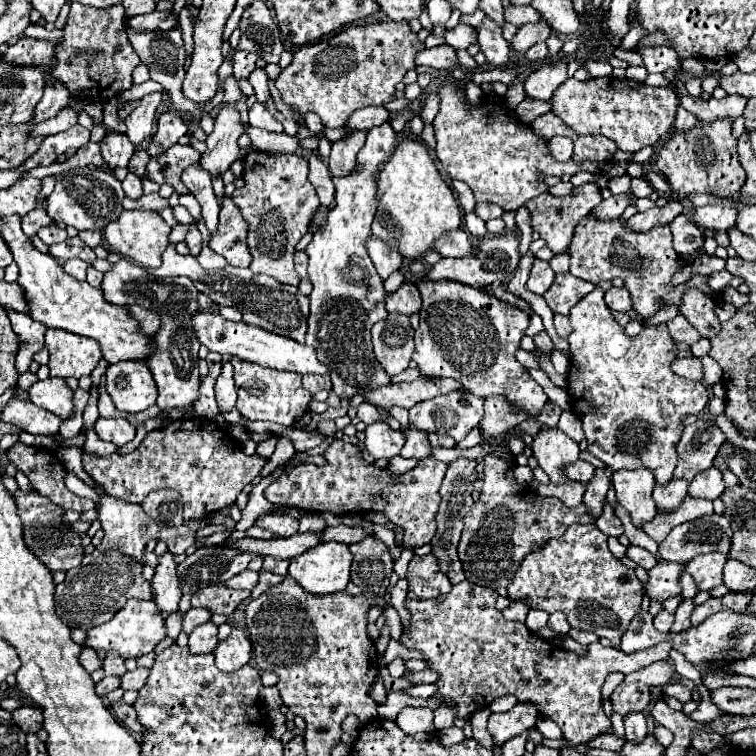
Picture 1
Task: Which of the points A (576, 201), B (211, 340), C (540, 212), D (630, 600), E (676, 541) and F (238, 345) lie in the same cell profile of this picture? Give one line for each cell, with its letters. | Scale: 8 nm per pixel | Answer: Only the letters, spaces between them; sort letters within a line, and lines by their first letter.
A C
B F
D
E

